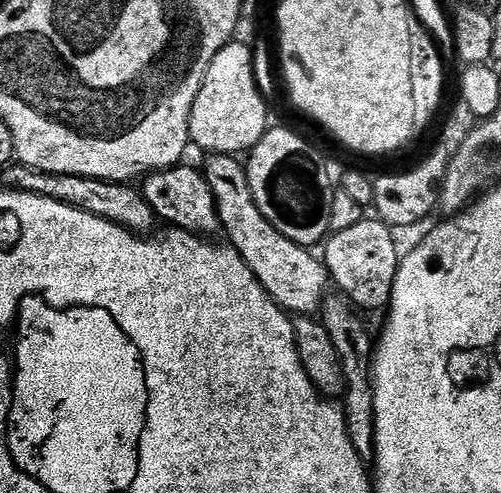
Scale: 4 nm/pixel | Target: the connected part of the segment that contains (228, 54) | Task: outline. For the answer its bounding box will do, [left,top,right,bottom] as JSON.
[189,39,270,154]

